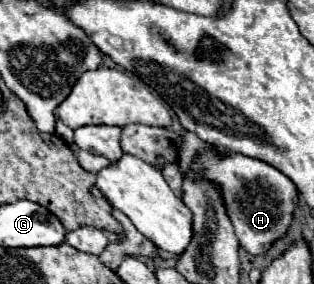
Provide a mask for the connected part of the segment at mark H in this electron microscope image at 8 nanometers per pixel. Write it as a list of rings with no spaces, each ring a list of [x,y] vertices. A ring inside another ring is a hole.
[[[206,148],[190,162],[188,178],[218,182],[226,214],[234,224],[240,246],[248,254],[264,254],[278,238],[288,232],[292,224],[292,214],[298,204],[298,190],[288,176],[262,160],[224,148]]]

